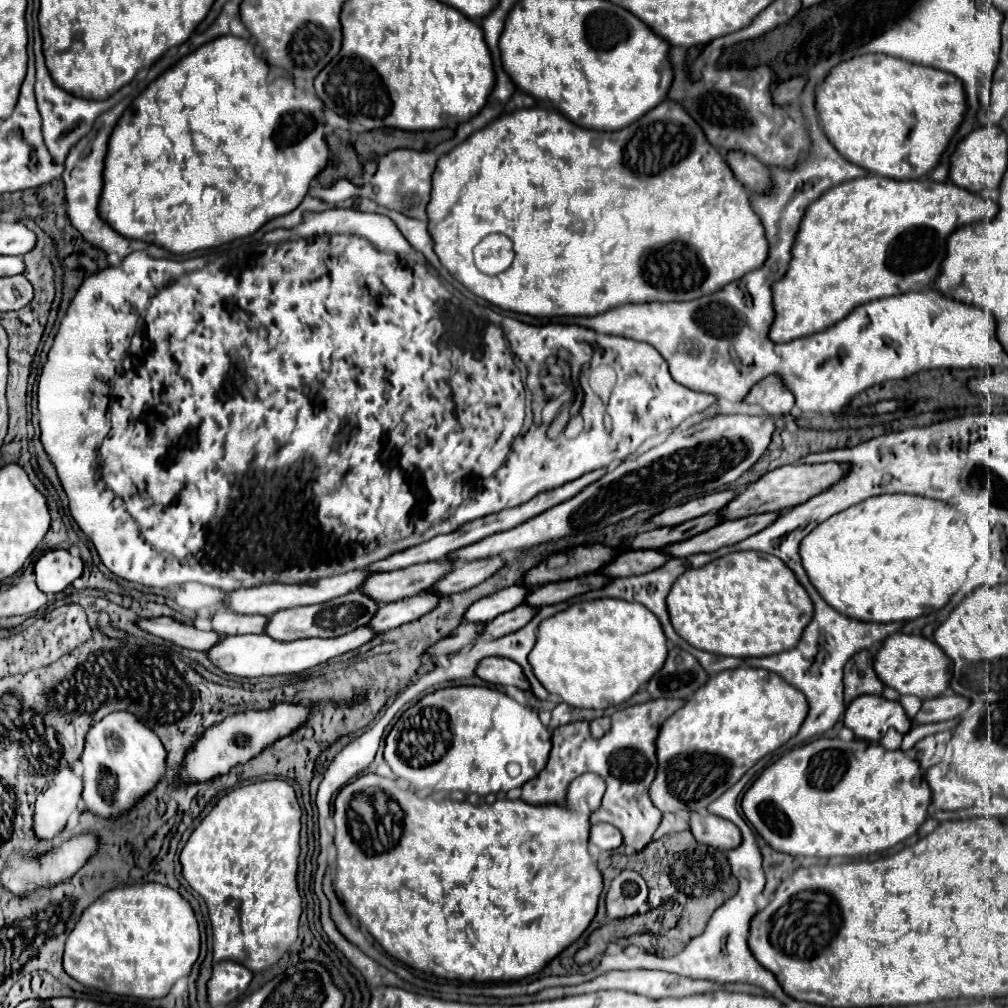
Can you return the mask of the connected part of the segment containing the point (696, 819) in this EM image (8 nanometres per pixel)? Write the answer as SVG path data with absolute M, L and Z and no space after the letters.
M690 815L690 831L696 841L704 845L712 845L716 849L734 849L740 845L740 831L728 821L718 815Z

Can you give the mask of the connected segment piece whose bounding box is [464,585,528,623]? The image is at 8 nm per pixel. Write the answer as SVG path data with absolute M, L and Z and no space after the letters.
M512 585L512 587L500 589L488 597L482 597L480 601L472 603L472 607L468 607L468 611L464 613L464 621L466 623L488 623L494 617L518 607L526 595L528 595L528 589L522 585Z

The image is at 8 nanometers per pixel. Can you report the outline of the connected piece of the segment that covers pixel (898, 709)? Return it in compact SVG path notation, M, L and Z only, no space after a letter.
M860 695L860 699L848 705L844 725L850 727L858 739L878 743L892 727L906 733L912 721L898 701L884 699L882 695Z

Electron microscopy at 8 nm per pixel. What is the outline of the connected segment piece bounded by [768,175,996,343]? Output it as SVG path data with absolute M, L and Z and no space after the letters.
M868 175L828 189L804 213L804 219L800 221L800 231L796 233L792 245L792 259L788 271L772 285L772 303L776 315L768 339L772 339L774 343L786 343L798 337L814 335L832 327L862 303L922 289L940 271L948 235L958 227L982 219L992 219L994 215L994 201L988 203L982 197L952 185L950 181L896 181L880 175Z

